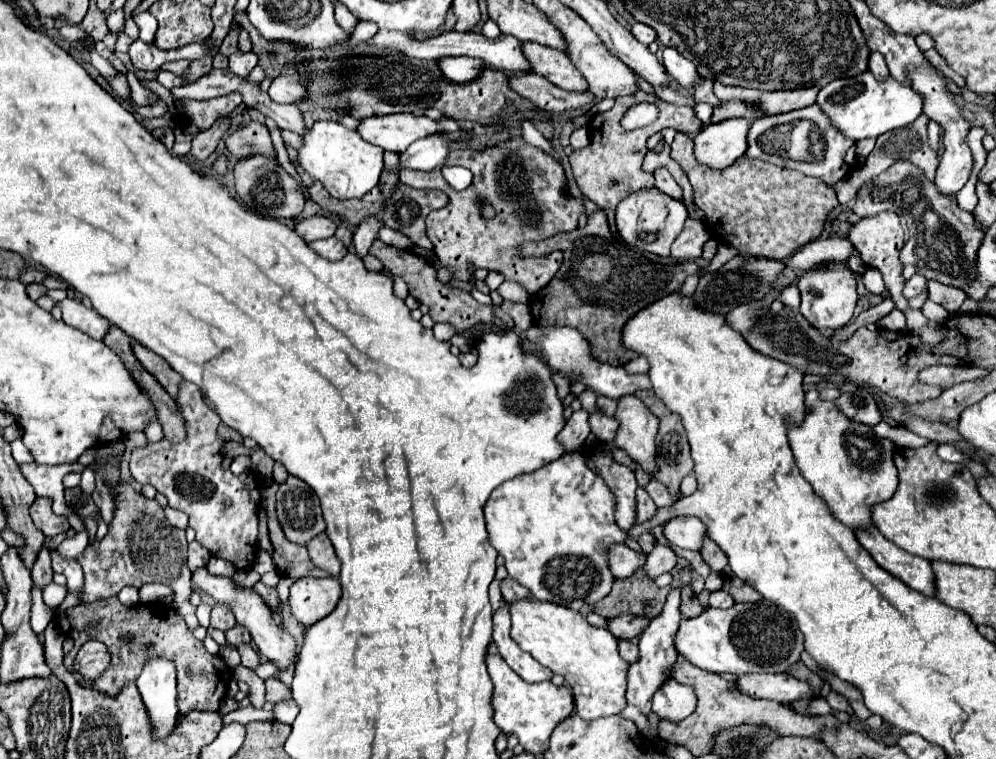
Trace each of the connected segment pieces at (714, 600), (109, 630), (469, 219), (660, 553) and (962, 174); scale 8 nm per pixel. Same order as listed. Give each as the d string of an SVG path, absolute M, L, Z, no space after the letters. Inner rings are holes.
M717 590L717 592L713 592L711 596L709 596L709 606L711 608L731 608L735 602L733 602L733 598L727 594L727 592L723 592L723 590Z
M111 596L65 610L63 628L65 628L63 632L97 632L97 640L109 646L111 672L105 672L105 676L101 676L101 680L97 680L95 684L89 684L89 688L95 688L111 698L117 696L127 682L137 680L137 676L143 670L143 664L147 664L147 660L153 660L153 656L167 658L177 668L179 714L187 714L191 710L219 710L219 704L225 698L227 668L219 666L219 670L215 670L215 656L211 656L205 650L203 642L199 642L189 632L181 614L177 614L173 608L165 604L125 606L119 602L117 596ZM127 634L131 634L133 638L125 640L123 636ZM217 686L219 686L219 696L217 696Z
M521 136L509 138L505 142L491 146L491 148L485 148L485 150L457 148L449 154L447 166L469 168L473 172L471 186L465 190L451 188L447 184L447 180L443 178L441 170L419 172L419 170L405 168L405 170L401 170L401 176L399 176L401 182L411 186L411 188L441 190L449 196L449 204L445 208L435 210L427 216L427 238L433 242L433 250L437 254L437 260L453 274L453 278L457 282L469 280L467 264L473 264L475 268L485 268L489 272L493 270L493 272L503 274L505 280L513 280L513 282L521 284L529 294L539 292L555 276L557 268L561 266L563 254L553 252L549 258L517 258L515 248L523 242L529 242L529 240L545 240L545 238L555 236L557 232L571 232L577 228L577 220L581 214L585 214L585 206L583 206L583 200L567 194L567 190L565 190L567 178L565 178L563 166L559 166L559 162L553 156L549 156L547 152L543 152L541 148L527 144ZM483 204L489 204L495 210L493 218L483 218Z
M657 544L649 554L647 554L647 562L645 562L645 574L647 578L655 580L657 576L665 574L665 572L671 572L677 564L677 556L675 552L665 546L665 544Z
M917 70L911 74L911 82L913 82L913 90L917 90L919 94L925 96L923 102L923 112L929 116L929 120L935 120L941 128L943 128L943 146L945 152L941 156L939 168L937 168L937 178L935 178L935 186L943 196L957 196L957 192L967 184L971 172L973 172L973 154L969 150L969 146L965 144L965 136L969 132L969 124L963 120L959 106L955 104L955 98L949 96L949 92L945 92L945 86L941 84L941 80L927 70Z

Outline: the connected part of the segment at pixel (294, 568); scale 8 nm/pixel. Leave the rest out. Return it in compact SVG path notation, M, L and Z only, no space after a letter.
M269 482L262 492L262 505L267 511L267 522L269 529L269 538L273 544L273 564L281 576L287 578L303 578L303 576L331 576L329 572L319 570L313 566L311 558L307 556L305 546L293 544L285 540L281 526L277 524L276 515L276 492L277 482Z

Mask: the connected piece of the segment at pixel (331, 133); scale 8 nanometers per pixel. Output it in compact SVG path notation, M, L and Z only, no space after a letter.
M315 122L303 136L303 146L297 150L297 164L309 176L319 180L337 200L361 198L379 184L383 170L383 150L361 140L355 130L347 130L337 122Z

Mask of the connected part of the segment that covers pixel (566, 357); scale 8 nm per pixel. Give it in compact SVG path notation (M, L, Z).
M529 326L525 330L525 338L531 344L531 348L541 354L541 358L545 360L545 364L553 372L559 372L565 378L573 378L573 380L581 382L587 390L595 392L597 396L607 396L607 398L617 400L625 394L633 394L637 390L651 388L647 374L645 376L629 376L627 372L623 372L623 366L609 366L609 364L601 364L599 360L595 360L593 354L589 352L589 342L585 340L585 336L581 336L581 332L577 328L571 328L571 326Z

